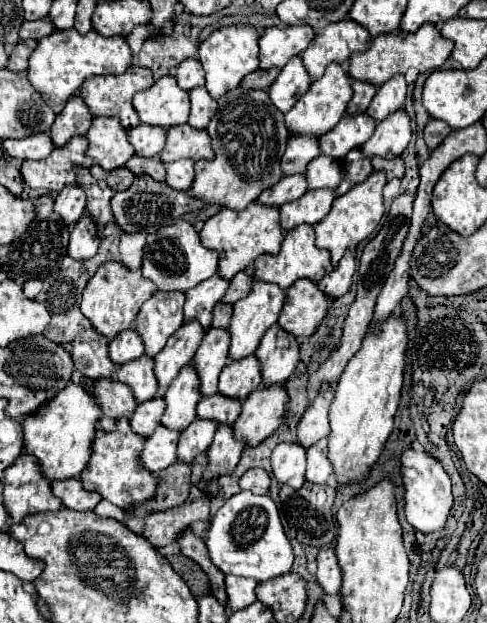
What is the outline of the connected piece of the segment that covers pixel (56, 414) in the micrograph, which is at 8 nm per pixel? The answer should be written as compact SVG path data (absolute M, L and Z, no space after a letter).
M69 383L41 411L25 419L25 449L29 455L35 455L39 459L41 471L49 481L77 477L91 457L91 443L95 439L99 419L101 407L97 405L93 393L85 391L81 383Z

